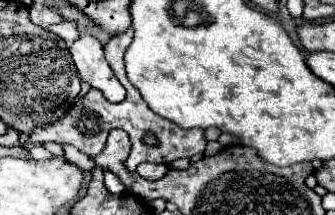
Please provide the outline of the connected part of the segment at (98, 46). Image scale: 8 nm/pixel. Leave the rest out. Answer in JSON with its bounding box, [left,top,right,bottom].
[69,36,125,102]

